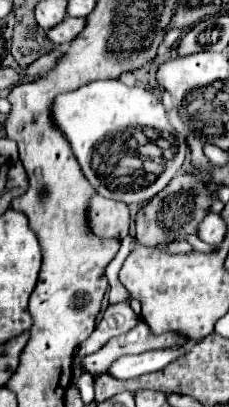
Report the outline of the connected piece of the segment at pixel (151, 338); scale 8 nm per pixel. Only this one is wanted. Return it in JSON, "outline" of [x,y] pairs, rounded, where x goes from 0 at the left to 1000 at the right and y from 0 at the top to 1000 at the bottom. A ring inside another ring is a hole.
{"outline":[[[607,789],[572,813],[485,828],[432,862],[380,872],[362,882],[371,912],[450,912],[467,907],[511,877],[555,872],[555,867],[624,867],[651,857],[703,857],[703,853],[747,853],[747,848],[808,848],[817,833],[764,818],[712,818],[712,823],[659,823],[651,803]]]}

